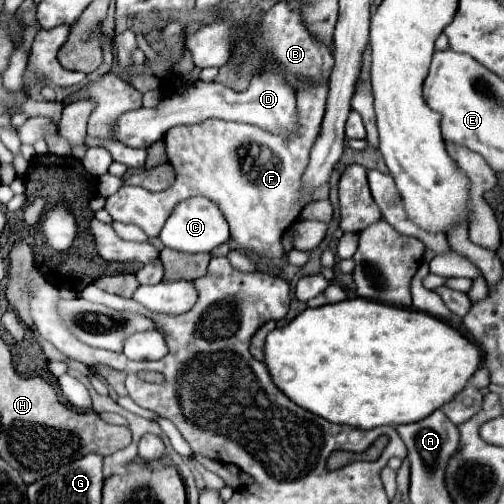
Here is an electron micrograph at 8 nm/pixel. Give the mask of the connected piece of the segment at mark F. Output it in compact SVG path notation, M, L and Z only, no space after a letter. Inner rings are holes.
M321 81L309 85L309 89L303 87L297 93L297 125L295 133L287 139L263 131L261 127L218 118L207 119L199 125L177 125L169 129L165 145L169 163L177 173L173 187L161 193L151 193L141 187L123 186L115 195L107 197L105 209L115 221L135 223L149 237L157 237L171 215L171 209L179 201L203 195L223 211L231 227L231 237L243 249L253 249L267 257L281 257L283 249L279 239L303 209L301 177L319 137L327 91L327 81Z

